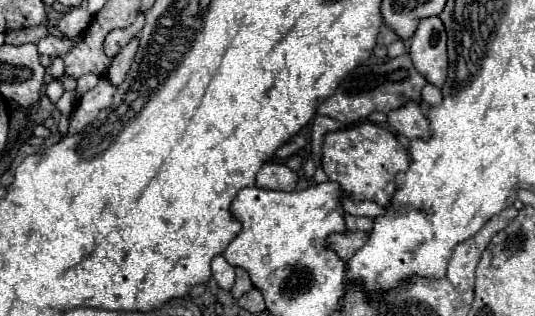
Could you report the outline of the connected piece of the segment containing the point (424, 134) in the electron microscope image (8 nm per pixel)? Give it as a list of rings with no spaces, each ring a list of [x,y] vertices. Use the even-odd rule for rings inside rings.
[[[408,103],[396,111],[390,111],[388,123],[408,139],[430,139],[428,119],[416,103]]]

